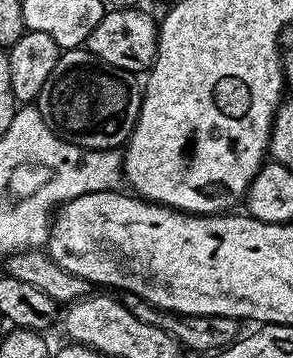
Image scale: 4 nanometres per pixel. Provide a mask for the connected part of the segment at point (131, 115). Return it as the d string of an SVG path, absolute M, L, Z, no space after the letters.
M64 49L58 57L58 65L54 65L50 77L46 77L46 85L42 85L42 93L34 106L42 113L46 125L50 125L52 132L66 142L87 147L89 151L120 149L132 136L144 100L141 80L136 79L139 79L137 72L118 69L87 49Z

